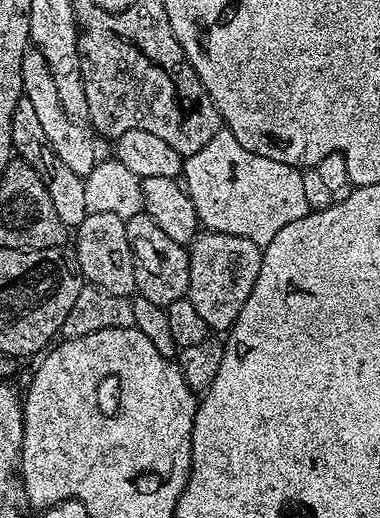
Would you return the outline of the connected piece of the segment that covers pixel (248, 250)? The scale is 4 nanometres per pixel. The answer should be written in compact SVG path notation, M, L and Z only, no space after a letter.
M203 231L191 242L187 258L189 259L187 300L193 303L201 319L205 319L208 330L215 332L216 329L220 335L226 334L233 327L241 307L245 307L245 299L249 299L249 291L253 291L253 283L257 283L257 271L261 271L261 259L263 258L262 248L249 239L241 239L241 235Z

